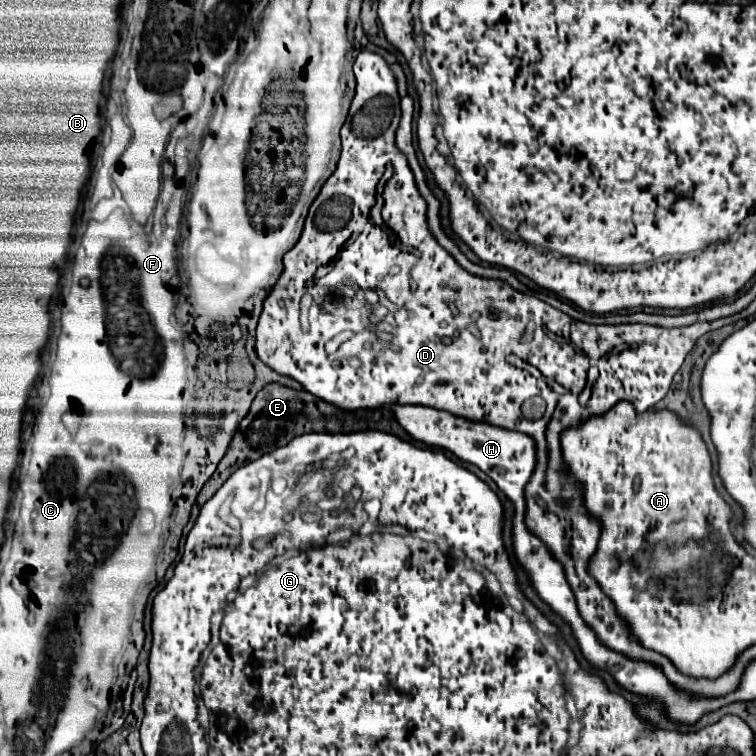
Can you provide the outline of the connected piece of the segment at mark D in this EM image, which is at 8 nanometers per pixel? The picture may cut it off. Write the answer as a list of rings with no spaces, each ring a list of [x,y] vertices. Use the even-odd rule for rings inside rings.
[[[363,51],[355,59],[353,73],[357,79],[355,97],[347,115],[345,125],[341,127],[341,141],[343,151],[341,159],[337,163],[335,173],[325,181],[321,193],[309,207],[309,215],[305,219],[303,233],[295,247],[285,253],[283,257],[283,273],[275,287],[269,291],[263,303],[263,313],[259,317],[257,325],[257,355],[263,363],[273,367],[275,371],[289,375],[297,381],[303,381],[305,389],[313,395],[343,407],[343,409],[361,409],[361,407],[383,407],[387,403],[419,403],[429,405],[435,409],[449,411],[457,417],[475,421],[475,423],[489,423],[499,425],[501,429],[519,431],[537,443],[536,466],[525,487],[525,525],[527,529],[543,539],[549,545],[549,551],[555,553],[555,559],[565,567],[581,567],[581,573],[587,573],[587,561],[597,549],[597,525],[581,513],[581,501],[577,501],[577,485],[569,485],[565,477],[559,475],[561,469],[561,449],[559,449],[559,437],[557,433],[561,427],[575,423],[577,419],[571,419],[571,415],[559,415],[563,421],[547,421],[551,419],[559,400],[557,394],[551,387],[547,387],[544,377],[535,378],[525,369],[519,369],[507,361],[509,353],[515,353],[517,357],[525,359],[527,363],[533,361],[533,367],[541,371],[541,375],[557,381],[563,385],[569,393],[569,361],[585,361],[585,367],[595,365],[599,369],[599,375],[593,383],[591,397],[587,399],[587,405],[583,405],[583,413],[579,415],[591,415],[591,413],[605,413],[613,407],[619,399],[633,401],[637,411],[647,411],[655,403],[659,403],[665,393],[671,387],[673,375],[683,365],[687,353],[693,349],[695,341],[705,335],[707,331],[721,329],[723,325],[731,323],[731,317],[723,317],[711,323],[697,323],[689,327],[677,327],[677,329],[661,329],[651,325],[587,325],[581,321],[571,319],[569,315],[557,311],[555,307],[547,305],[545,301],[517,293],[503,281],[485,281],[481,277],[473,277],[471,273],[465,273],[451,257],[445,253],[437,241],[433,241],[427,225],[425,225],[425,201],[417,193],[413,173],[395,149],[395,129],[399,125],[399,95],[397,95],[397,83],[395,77],[385,63],[383,57]],[[387,163],[395,167],[393,177],[387,181],[387,187],[383,191],[383,211],[381,217],[385,225],[395,233],[395,249],[389,245],[389,249],[369,249],[369,257],[389,257],[389,261],[353,261],[353,257],[361,257],[361,253],[353,253],[349,249],[350,237],[353,233],[359,233],[359,245],[383,245],[389,243],[388,235],[370,219],[370,209],[375,204],[375,195],[379,179],[385,173]],[[352,207],[352,217],[356,225],[349,229],[349,209]],[[317,213],[321,213],[321,221],[329,225],[325,233],[321,233],[321,261],[317,261]],[[337,335],[345,335],[339,343],[337,351],[327,353],[325,345],[335,339]],[[571,343],[581,351],[571,351]],[[539,395],[547,401],[547,411],[543,419],[531,421],[525,419],[521,413],[521,405],[527,397]],[[557,501],[569,501],[569,509],[561,509]]]

